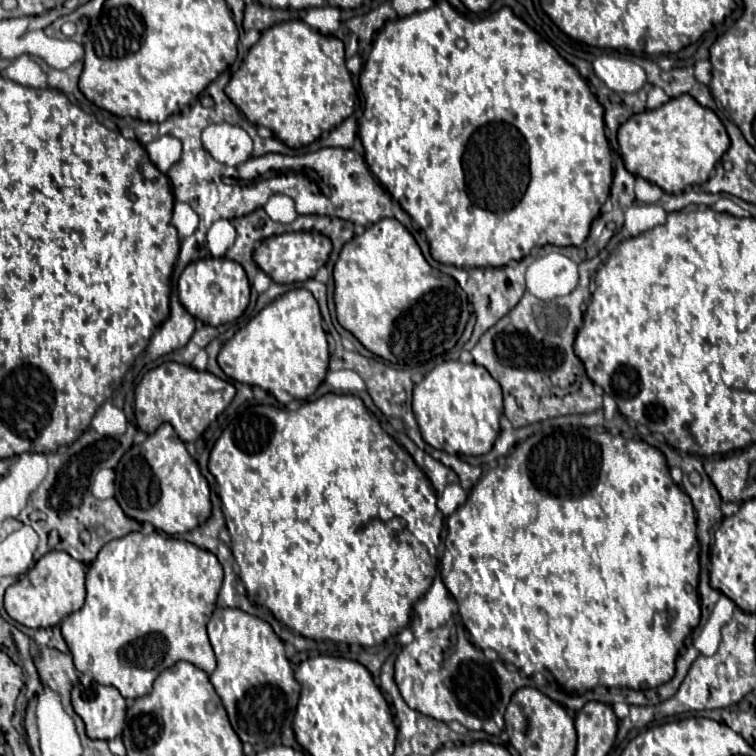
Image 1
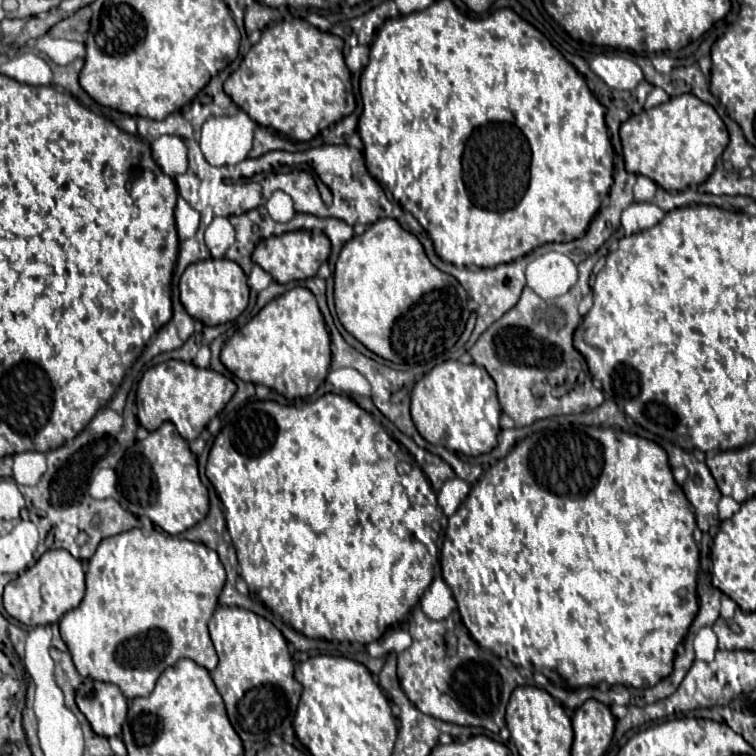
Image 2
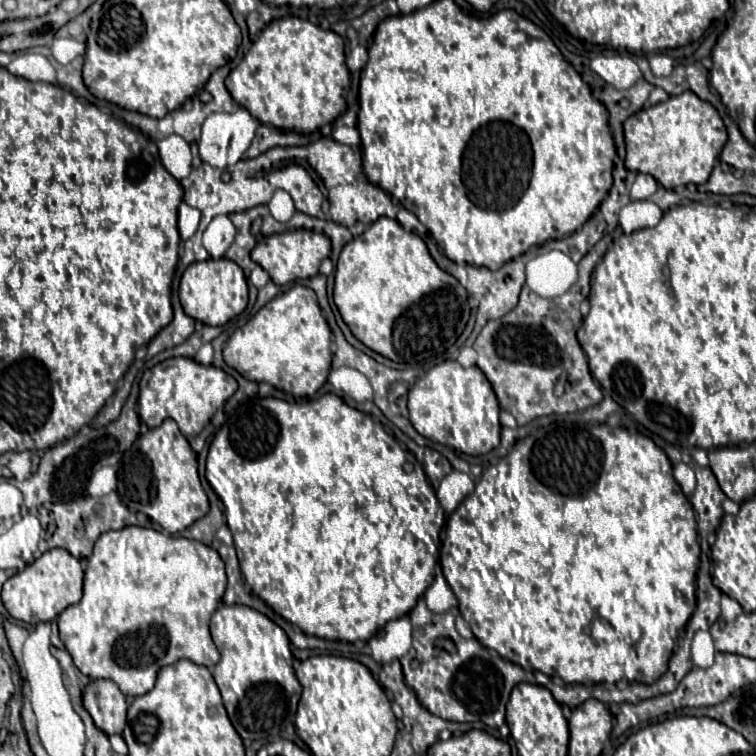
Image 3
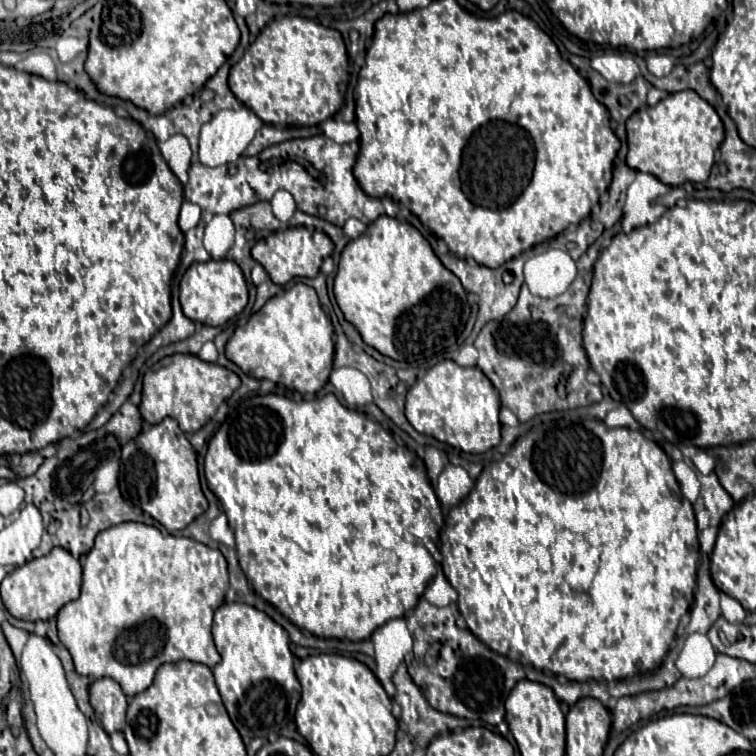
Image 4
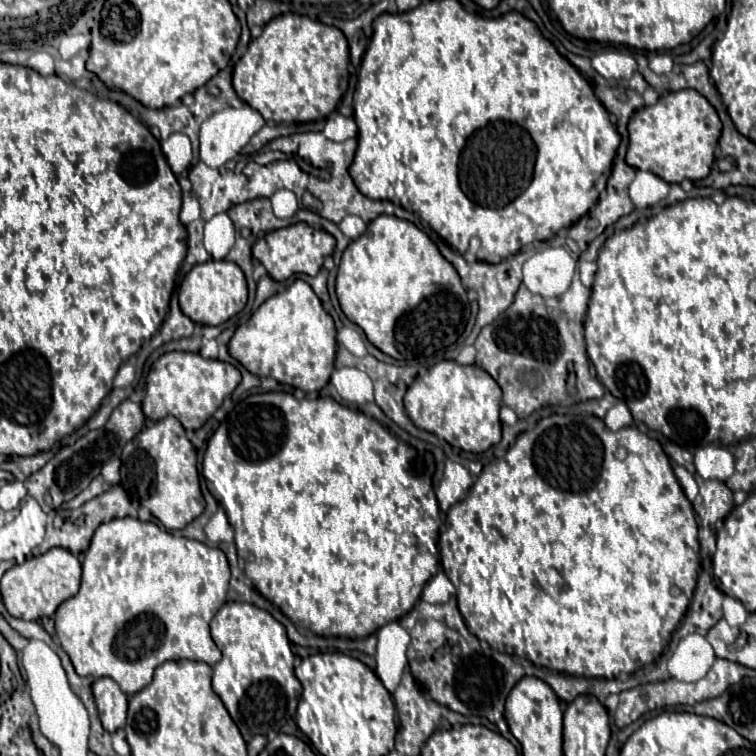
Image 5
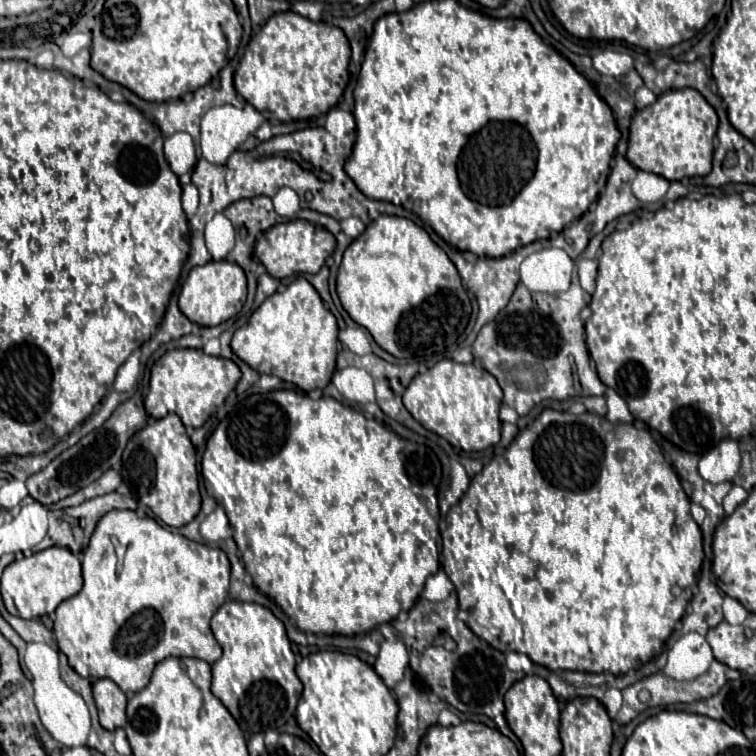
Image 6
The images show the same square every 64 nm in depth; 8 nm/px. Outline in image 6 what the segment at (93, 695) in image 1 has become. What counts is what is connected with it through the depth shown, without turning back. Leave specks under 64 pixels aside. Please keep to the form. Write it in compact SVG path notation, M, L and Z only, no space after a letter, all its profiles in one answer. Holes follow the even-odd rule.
M108 678L92 684L94 702L98 708L100 724L106 730L116 730L126 724L126 694Z

